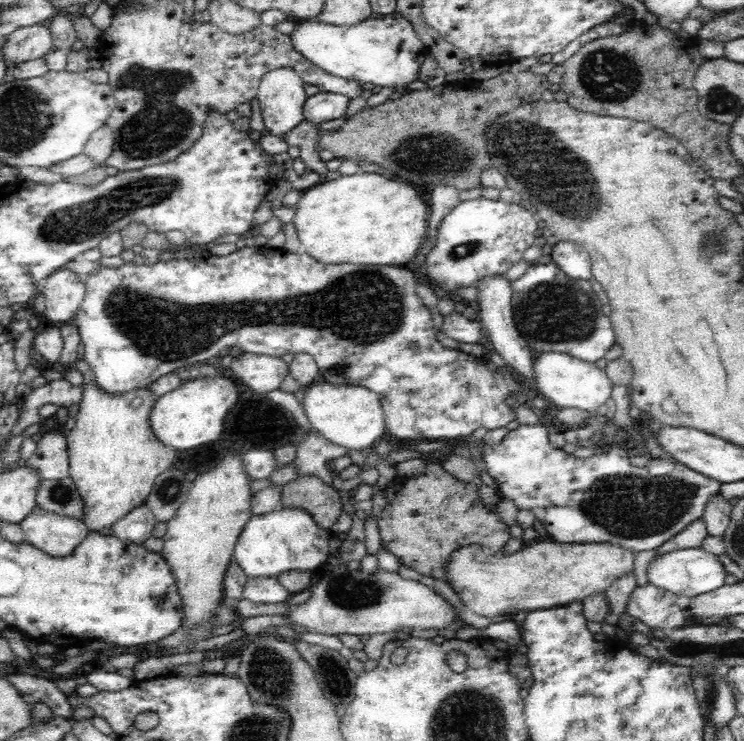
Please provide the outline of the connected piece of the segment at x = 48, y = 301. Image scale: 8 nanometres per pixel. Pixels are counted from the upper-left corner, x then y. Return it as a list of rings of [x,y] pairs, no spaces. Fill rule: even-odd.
[[[61,268],[46,278],[42,291],[45,296],[43,313],[46,324],[67,323],[77,313],[85,297],[85,286],[81,285],[79,277]]]

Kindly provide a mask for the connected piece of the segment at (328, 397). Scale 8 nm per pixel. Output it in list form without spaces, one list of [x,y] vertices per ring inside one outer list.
[[[319,377],[305,388],[303,407],[310,424],[326,440],[349,450],[366,452],[373,448],[386,432],[380,395],[357,383],[330,383]]]

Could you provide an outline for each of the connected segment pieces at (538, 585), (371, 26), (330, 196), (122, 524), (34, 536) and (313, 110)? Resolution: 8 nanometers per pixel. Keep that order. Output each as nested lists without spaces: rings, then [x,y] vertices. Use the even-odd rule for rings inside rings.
[[[538,542],[510,556],[488,556],[488,549],[477,544],[466,544],[450,554],[450,562],[445,562],[445,576],[448,584],[459,596],[462,603],[474,614],[492,619],[499,615],[514,615],[520,610],[545,610],[565,606],[567,603],[583,602],[586,596],[606,592],[611,582],[618,576],[634,570],[634,553],[610,542],[586,546],[586,544],[562,544],[558,542]]]
[[[397,11],[392,14],[375,14],[368,16],[366,20],[356,24],[348,24],[340,27],[335,24],[320,23],[310,21],[297,21],[298,26],[290,34],[290,42],[294,49],[312,65],[318,66],[327,74],[332,74],[338,78],[356,81],[359,83],[371,82],[375,86],[408,86],[410,82],[420,79],[420,68],[425,62],[428,49],[412,24]]]
[[[378,174],[342,175],[339,179],[318,183],[301,192],[293,223],[304,252],[318,262],[354,262],[403,267],[410,262],[424,242],[430,209],[418,188],[411,183],[390,180]]]
[[[142,504],[114,522],[110,529],[112,536],[116,536],[119,540],[142,545],[152,535],[156,523],[151,509]]]
[[[35,507],[20,525],[26,543],[52,556],[70,555],[90,533],[81,520],[40,507]]]
[[[318,92],[306,99],[304,115],[307,122],[320,126],[322,122],[336,120],[346,112],[350,98],[342,94]]]

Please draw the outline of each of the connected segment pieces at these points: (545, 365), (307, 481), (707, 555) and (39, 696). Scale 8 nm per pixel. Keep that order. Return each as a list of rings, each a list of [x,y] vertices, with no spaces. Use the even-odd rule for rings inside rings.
[[[556,351],[535,353],[533,380],[541,396],[552,400],[558,408],[573,408],[596,412],[610,400],[612,381],[596,363],[584,362],[569,354]]]
[[[316,475],[299,477],[284,484],[280,507],[305,508],[314,516],[317,525],[326,531],[336,524],[340,512],[343,512],[338,492]]]
[[[699,548],[670,551],[650,561],[647,577],[651,585],[670,591],[678,596],[695,597],[724,586],[727,572],[718,555]]]
[[[9,674],[10,681],[16,685],[26,698],[34,704],[42,702],[49,706],[54,715],[72,719],[74,708],[70,706],[67,695],[58,689],[55,681],[46,679],[46,677],[33,676],[29,674]]]

